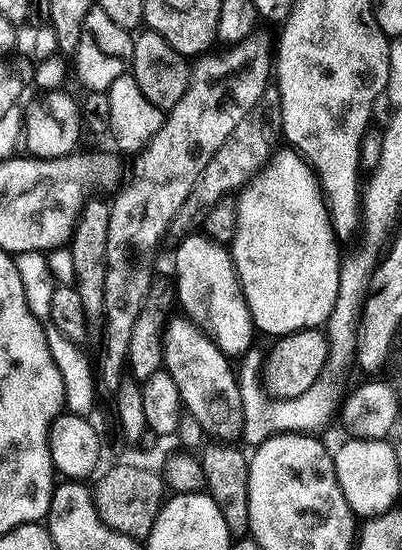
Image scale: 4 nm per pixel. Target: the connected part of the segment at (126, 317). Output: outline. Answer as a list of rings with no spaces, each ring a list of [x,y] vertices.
[[[251,35],[242,41],[227,44],[219,53],[207,51],[193,62],[190,86],[168,110],[168,115],[163,116],[160,131],[156,131],[145,149],[137,154],[134,178],[130,182],[127,180],[113,194],[114,202],[108,206],[108,255],[104,271],[104,315],[100,326],[103,339],[102,365],[106,368],[106,381],[110,387],[117,386],[124,376],[129,344],[132,343],[132,329],[151,293],[150,268],[154,265],[154,252],[158,249],[161,236],[167,234],[172,219],[176,217],[176,211],[184,207],[184,199],[188,199],[192,187],[196,187],[196,179],[204,175],[208,159],[212,159],[212,155],[216,155],[216,151],[224,147],[228,135],[236,131],[240,119],[244,119],[244,115],[248,115],[248,111],[256,107],[256,103],[271,84],[272,41],[271,38],[269,41],[266,37],[258,36]]]

